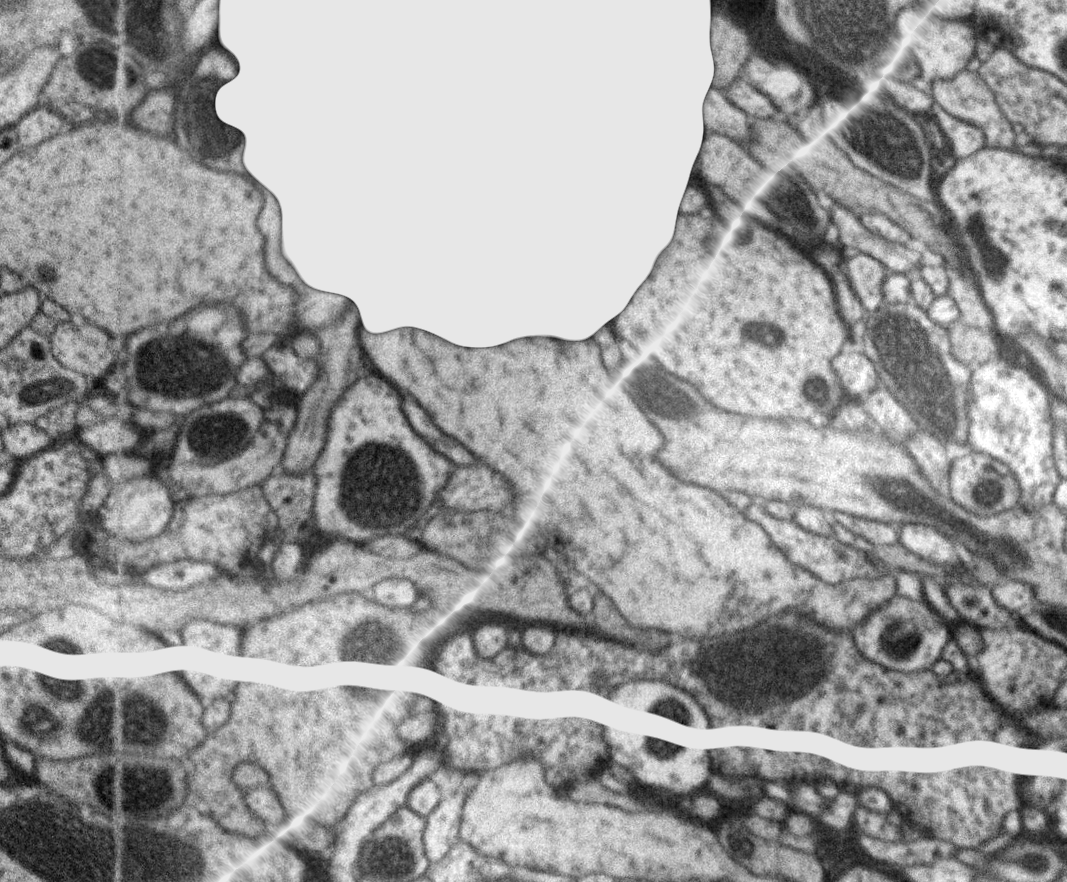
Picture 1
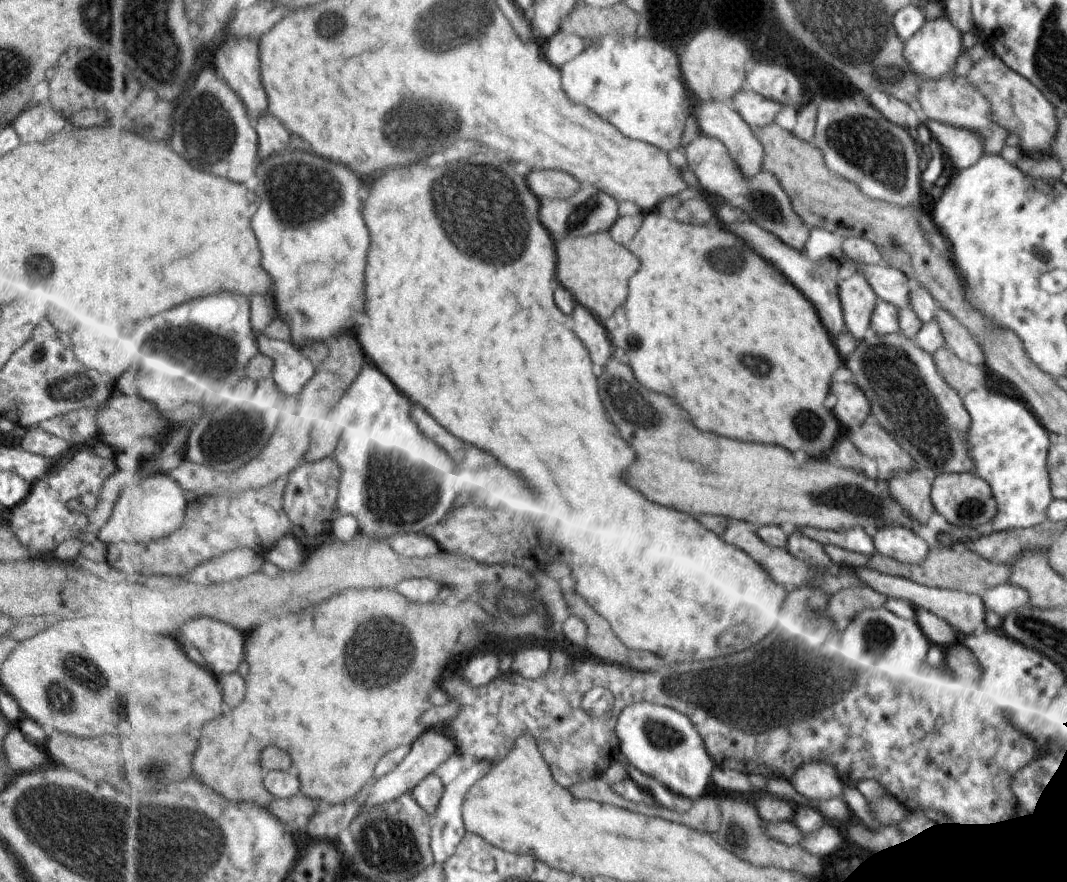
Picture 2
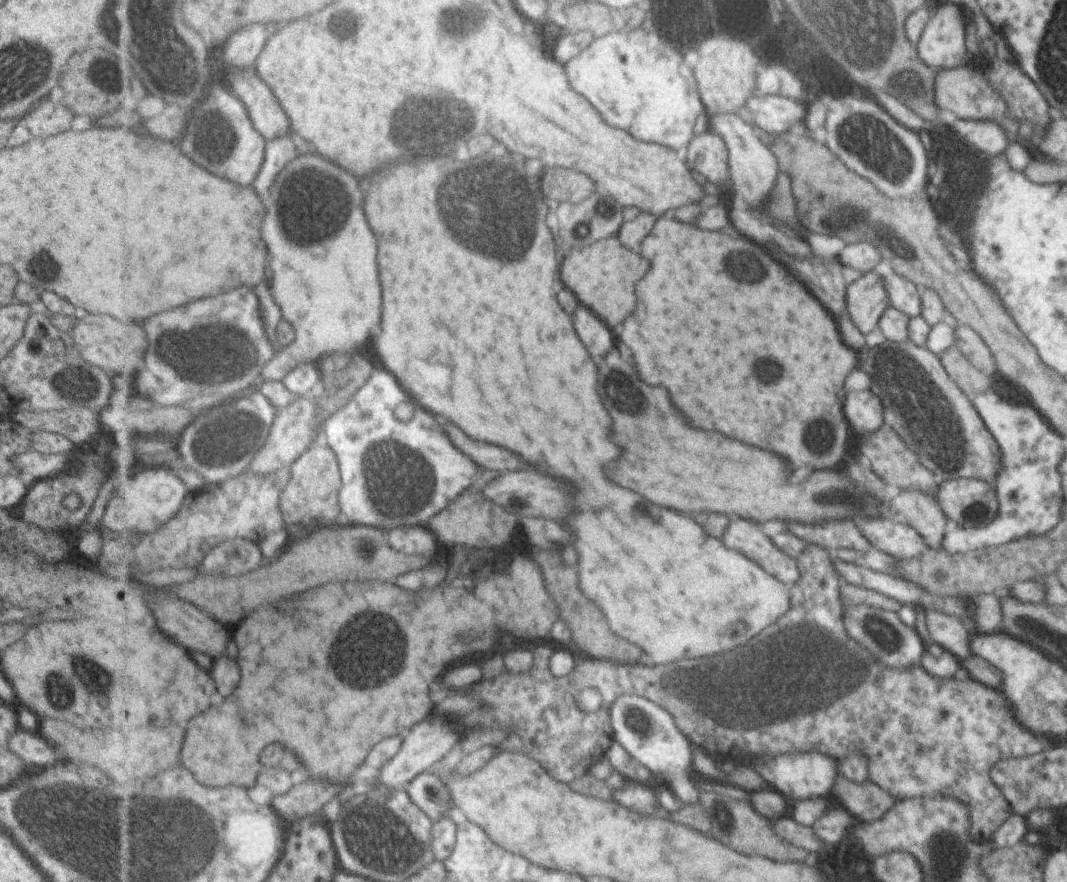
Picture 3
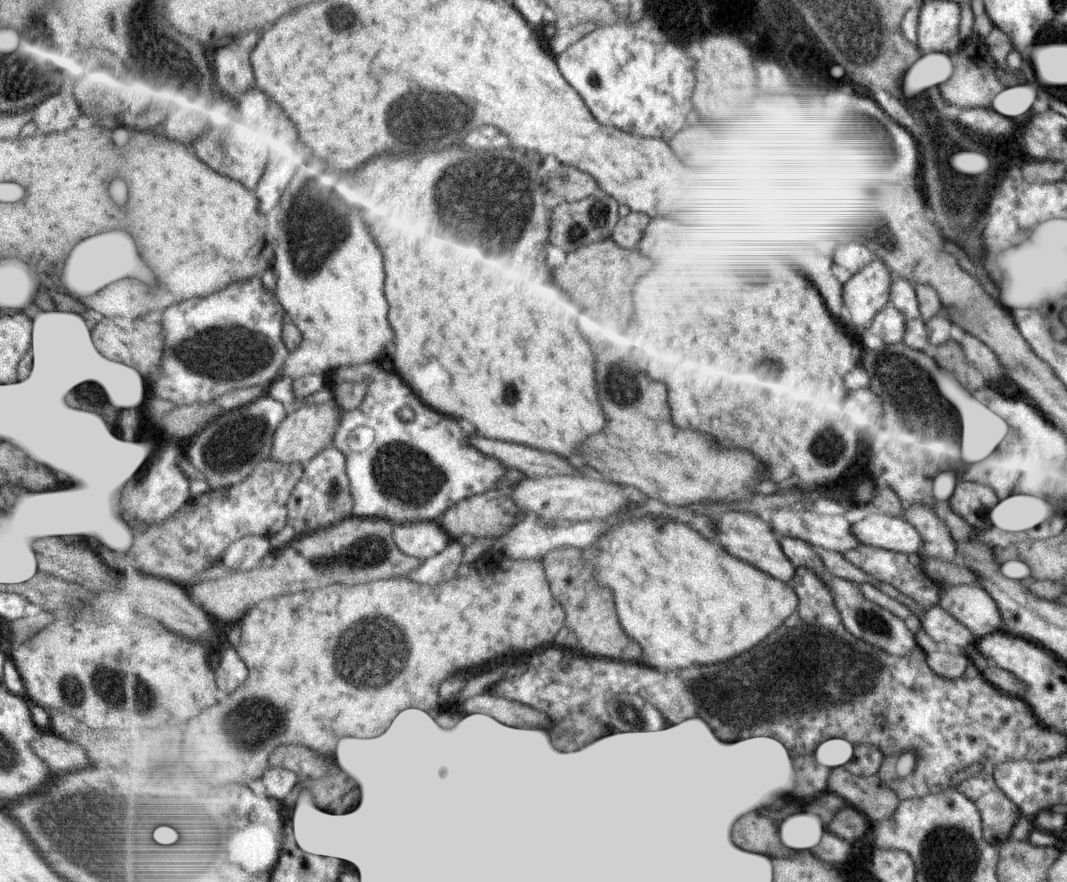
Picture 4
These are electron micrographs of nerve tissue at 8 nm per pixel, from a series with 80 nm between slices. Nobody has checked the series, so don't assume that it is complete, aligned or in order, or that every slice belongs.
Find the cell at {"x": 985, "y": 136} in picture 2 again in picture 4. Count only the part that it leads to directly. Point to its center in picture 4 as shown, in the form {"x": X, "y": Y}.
{"x": 969, "y": 79}

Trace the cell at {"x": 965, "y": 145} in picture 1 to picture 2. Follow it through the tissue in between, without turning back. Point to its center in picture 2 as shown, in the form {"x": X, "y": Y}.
{"x": 963, "y": 146}

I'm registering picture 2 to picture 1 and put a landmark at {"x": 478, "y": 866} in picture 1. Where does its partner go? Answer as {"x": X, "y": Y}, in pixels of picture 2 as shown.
{"x": 481, "y": 859}

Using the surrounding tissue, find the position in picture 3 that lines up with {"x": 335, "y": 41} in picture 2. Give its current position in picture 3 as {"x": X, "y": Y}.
{"x": 342, "y": 44}

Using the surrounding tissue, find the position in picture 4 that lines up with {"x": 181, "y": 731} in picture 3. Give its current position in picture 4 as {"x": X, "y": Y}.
{"x": 186, "y": 733}

